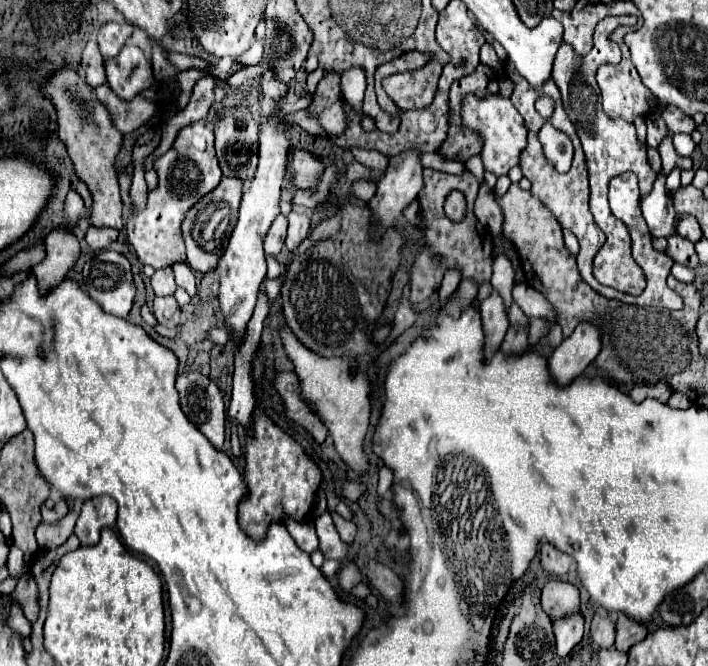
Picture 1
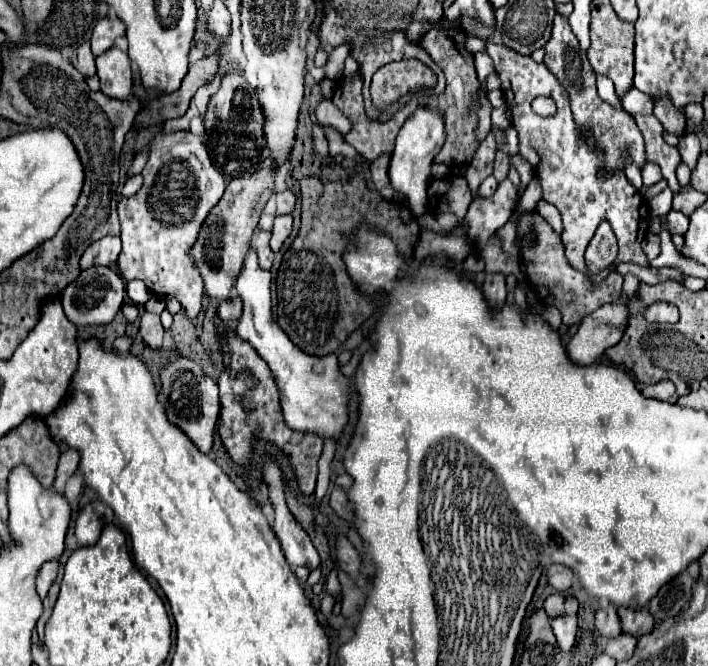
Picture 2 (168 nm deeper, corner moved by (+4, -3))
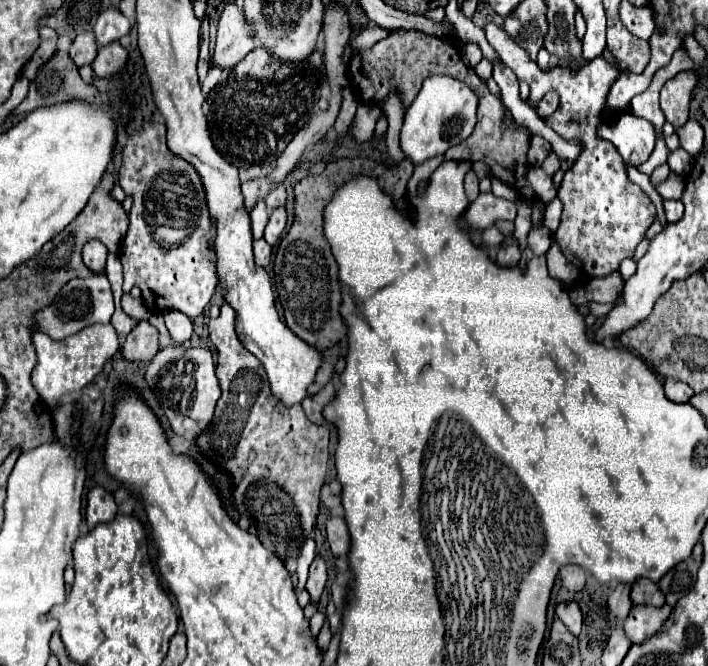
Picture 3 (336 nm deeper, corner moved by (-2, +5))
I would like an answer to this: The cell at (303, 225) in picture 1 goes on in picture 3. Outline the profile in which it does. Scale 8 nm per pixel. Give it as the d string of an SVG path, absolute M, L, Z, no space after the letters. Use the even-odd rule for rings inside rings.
M276 208L276 210L270 214L270 220L268 220L268 224L266 224L264 240L266 240L270 246L274 246L276 240L282 236L284 226L286 226L286 210L284 210L284 208Z

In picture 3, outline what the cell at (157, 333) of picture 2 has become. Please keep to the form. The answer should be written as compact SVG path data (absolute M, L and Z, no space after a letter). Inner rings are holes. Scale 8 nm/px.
M138 322L138 326L126 336L122 344L122 356L130 362L150 362L158 352L158 330L148 322Z

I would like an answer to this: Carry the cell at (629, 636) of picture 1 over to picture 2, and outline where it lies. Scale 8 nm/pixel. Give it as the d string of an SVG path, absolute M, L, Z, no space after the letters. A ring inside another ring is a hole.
M618 608L622 632L640 638L642 634L650 634L654 628L654 618L650 616L648 610L628 610L628 608Z

